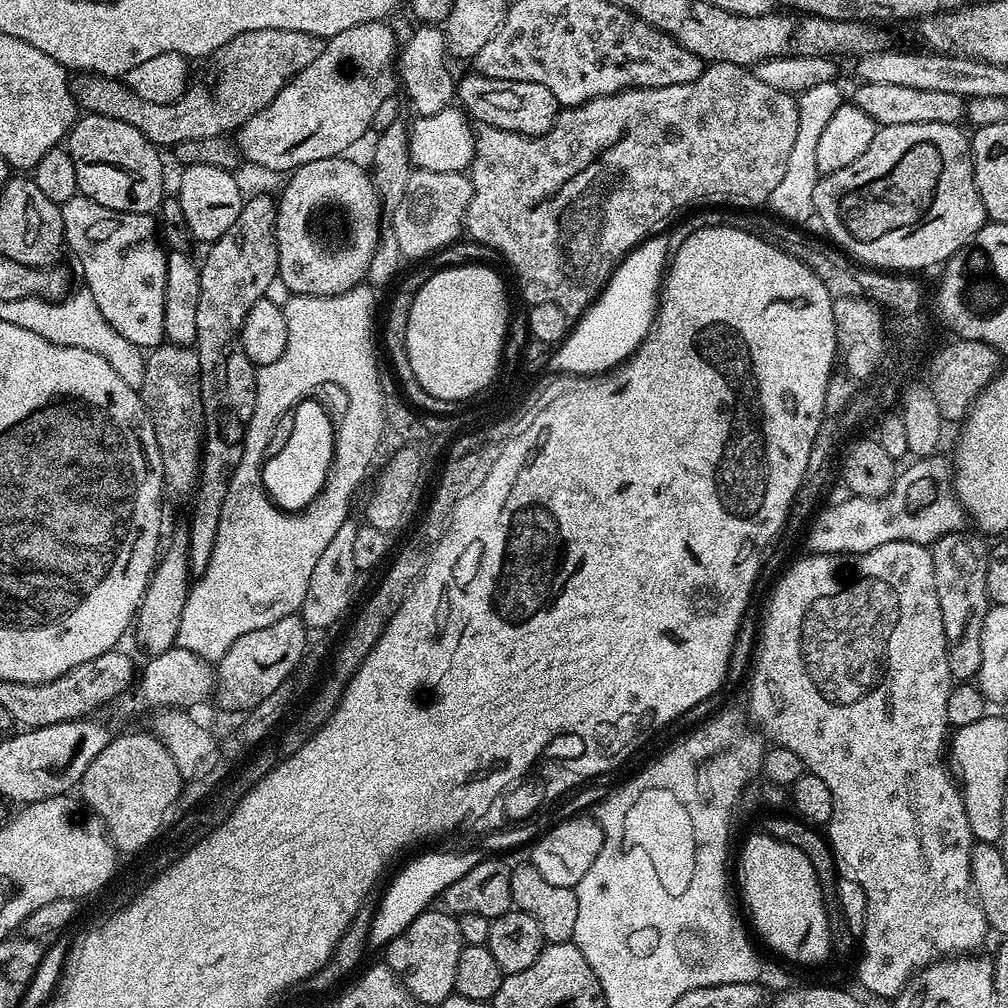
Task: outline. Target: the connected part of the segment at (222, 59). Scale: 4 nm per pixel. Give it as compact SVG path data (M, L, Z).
M250 30L238 34L226 46L207 57L204 77L193 79L185 93L173 104L151 104L138 98L127 83L110 76L88 74L78 84L78 104L85 113L118 118L134 126L151 144L175 146L195 139L208 139L235 133L258 110L270 106L274 98L318 54L325 41L302 30Z

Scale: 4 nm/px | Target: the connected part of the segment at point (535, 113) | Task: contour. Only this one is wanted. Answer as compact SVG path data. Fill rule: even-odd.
M479 74L471 75L459 77L456 96L459 107L477 125L494 126L498 130L510 130L523 136L541 136L552 129L552 123L562 111L554 94L550 94L550 90L546 90L546 86L538 82L514 82L486 78Z

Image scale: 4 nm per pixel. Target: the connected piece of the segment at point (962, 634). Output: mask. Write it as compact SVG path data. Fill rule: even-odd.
M969 532L948 533L930 545L934 562L934 590L938 590L938 610L942 610L948 665L956 682L968 682L979 677L982 666L982 624L990 607L986 588L989 545L984 544L983 535L971 536Z

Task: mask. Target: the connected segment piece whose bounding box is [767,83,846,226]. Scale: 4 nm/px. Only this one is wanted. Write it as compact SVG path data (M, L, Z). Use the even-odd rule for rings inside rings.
M835 83L814 86L814 90L799 93L796 101L798 136L794 138L794 146L790 150L790 158L786 162L786 174L782 174L782 182L778 182L774 194L770 194L767 202L767 207L779 219L793 226L804 226L808 219L816 216L814 186L820 181L822 173L818 170L818 162L814 154L818 150L822 130L826 130L826 122L830 122L830 118L834 118L834 114L846 100L846 96L843 96L836 87Z

